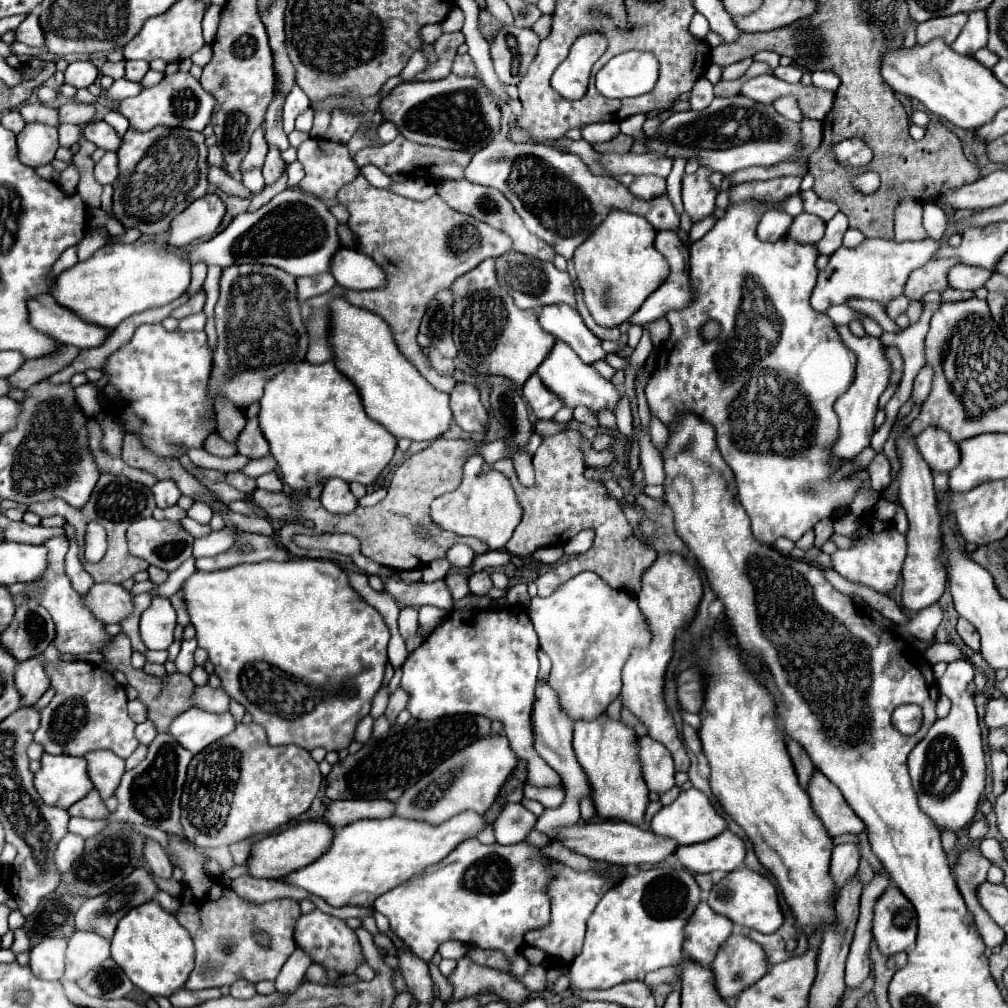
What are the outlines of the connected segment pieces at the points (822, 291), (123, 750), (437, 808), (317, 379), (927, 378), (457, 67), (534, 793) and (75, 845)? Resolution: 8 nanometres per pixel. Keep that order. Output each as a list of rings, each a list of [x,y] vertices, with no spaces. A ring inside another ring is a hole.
[[[932,238],[924,240],[864,240],[858,248],[840,246],[832,256],[828,266],[818,274],[818,284],[812,290],[810,304],[818,312],[826,312],[830,304],[844,304],[848,298],[870,298],[878,300],[884,306],[902,294],[902,288],[912,270],[924,266],[928,260],[936,256],[940,250],[940,242]]]
[[[88,662],[46,664],[46,670],[56,696],[46,708],[42,708],[42,722],[34,734],[36,744],[40,744],[48,754],[72,756],[84,756],[92,750],[112,750],[116,756],[128,758],[136,750],[136,724],[128,716],[126,690],[108,670]]]
[[[492,734],[484,740],[476,740],[476,744],[470,744],[468,748],[456,752],[456,756],[450,756],[434,772],[430,772],[420,782],[410,786],[394,802],[394,816],[438,826],[466,810],[484,814],[496,800],[500,786],[504,784],[508,774],[514,770],[516,762],[518,758],[514,756],[508,744],[508,738],[504,734],[502,736]]]
[[[300,362],[276,374],[264,388],[258,418],[264,438],[270,444],[270,452],[280,466],[282,480],[292,490],[302,492],[318,482],[326,482],[328,478],[342,478],[346,482],[360,482],[364,486],[372,484],[392,460],[398,442],[392,432],[366,416],[358,388],[336,368],[334,362],[324,362],[318,366],[310,362]]]
[[[924,366],[916,380],[914,380],[914,388],[912,388],[912,402],[914,406],[922,406],[924,400],[928,398],[928,392],[930,392],[930,382],[932,382],[932,368]]]
[[[462,54],[462,56],[456,56],[456,58],[454,58],[452,72],[454,72],[456,76],[466,78],[466,76],[474,76],[474,74],[476,74],[476,66],[474,66],[474,62],[472,62],[472,58],[470,58],[468,54]]]
[[[526,781],[523,790],[524,797],[540,802],[545,808],[556,808],[565,798],[565,792],[561,787],[537,788]]]
[[[68,832],[68,834],[64,836],[64,840],[60,840],[60,844],[58,844],[58,848],[56,848],[56,856],[54,856],[56,866],[60,868],[60,872],[66,872],[66,870],[72,866],[72,862],[82,854],[84,842],[86,842],[86,840],[84,840],[82,836],[72,834],[72,832]]]

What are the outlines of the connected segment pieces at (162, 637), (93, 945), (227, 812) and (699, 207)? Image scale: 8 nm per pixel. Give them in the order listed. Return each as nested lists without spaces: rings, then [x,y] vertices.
[[[152,596],[152,604],[140,616],[140,636],[148,650],[168,650],[174,640],[176,610],[168,598]]]
[[[76,930],[66,950],[66,980],[78,980],[84,972],[110,958],[110,940],[92,930]]]
[[[254,722],[238,724],[232,734],[216,740],[214,744],[204,748],[204,752],[192,758],[192,764],[188,766],[184,794],[182,794],[184,832],[188,840],[204,848],[230,846],[234,842],[246,840],[256,834],[268,834],[288,824],[292,818],[304,814],[310,808],[316,792],[320,790],[320,782],[322,782],[322,774],[316,768],[316,762],[308,750],[294,744],[270,746],[264,728],[260,728]]]
[[[698,168],[694,174],[684,174],[682,178],[682,200],[684,210],[690,214],[692,222],[698,222],[712,214],[714,200],[716,200],[716,188],[710,182],[712,170],[710,168]]]

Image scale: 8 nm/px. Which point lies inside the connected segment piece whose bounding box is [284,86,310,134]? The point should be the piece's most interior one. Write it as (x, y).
(296, 102)

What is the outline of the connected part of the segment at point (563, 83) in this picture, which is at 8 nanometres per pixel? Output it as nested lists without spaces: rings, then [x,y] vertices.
[[[584,34],[570,48],[567,58],[551,77],[551,86],[568,100],[584,96],[594,62],[604,54],[606,40],[600,34]]]

